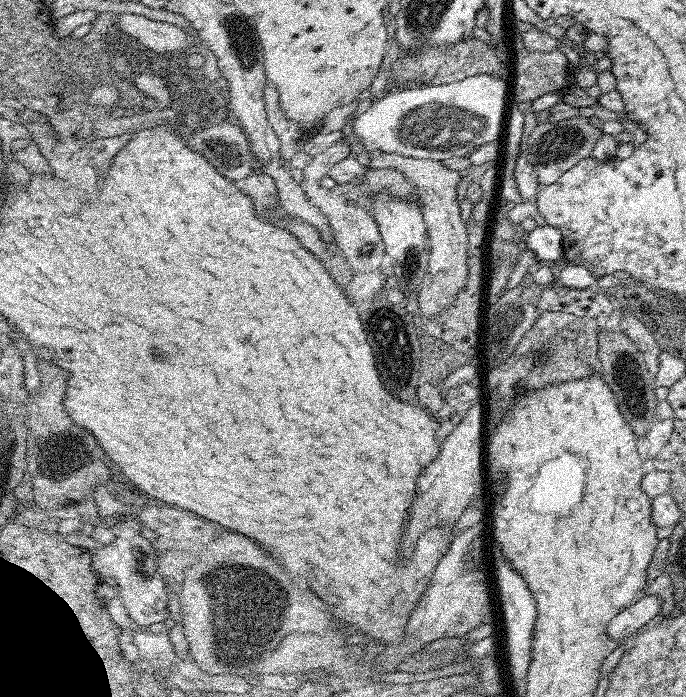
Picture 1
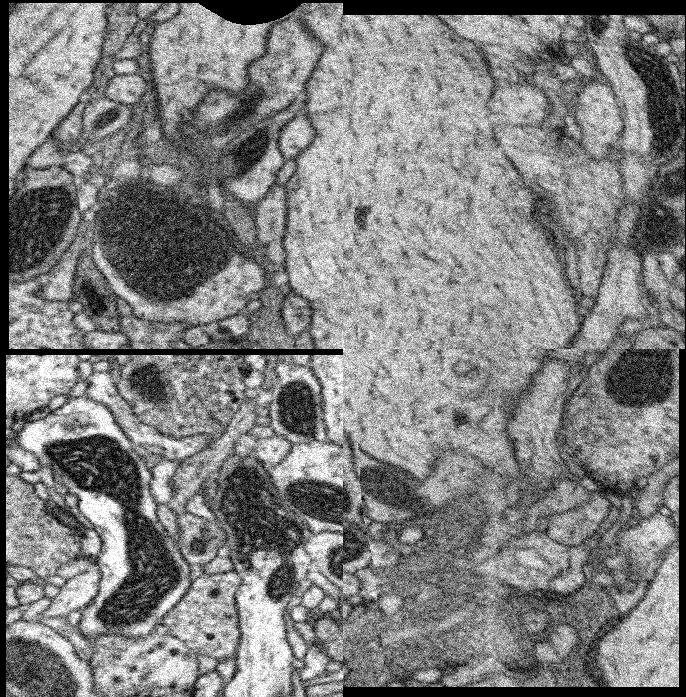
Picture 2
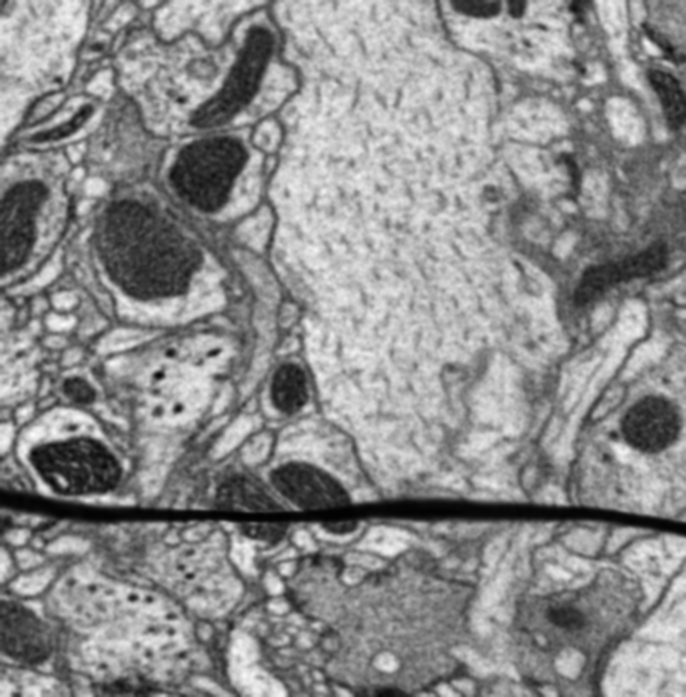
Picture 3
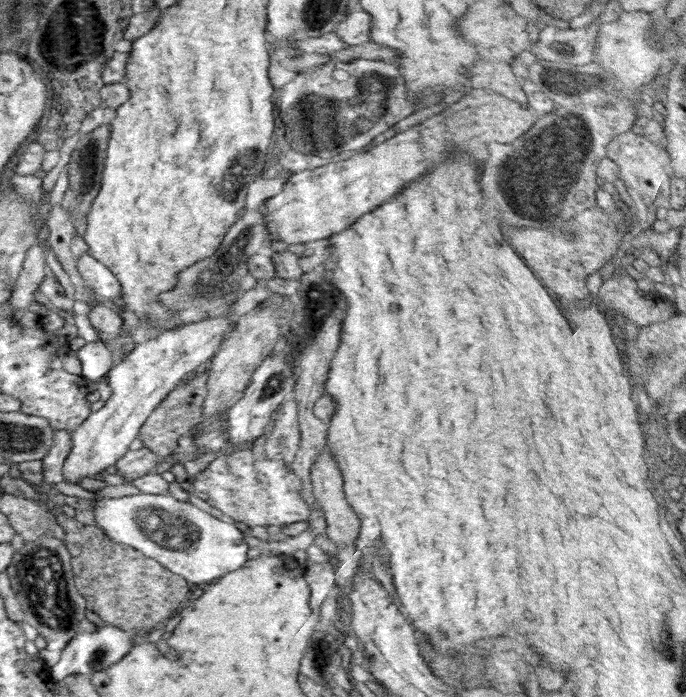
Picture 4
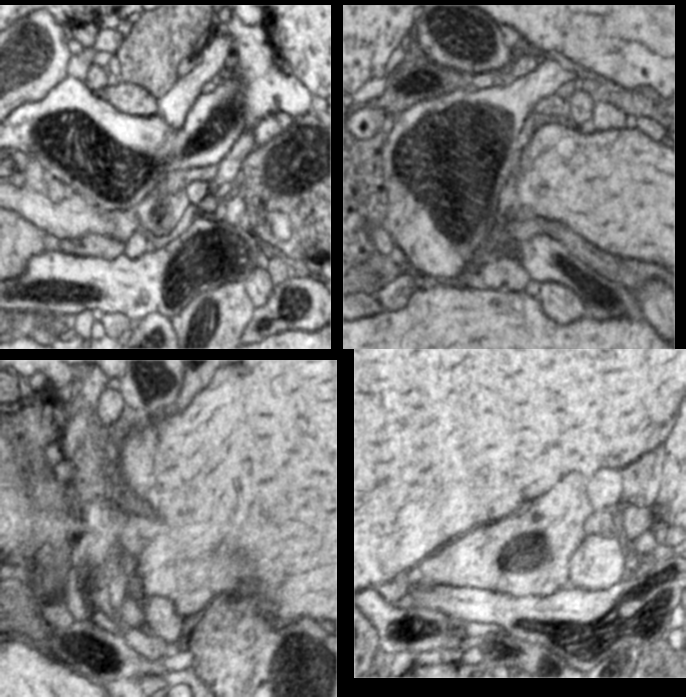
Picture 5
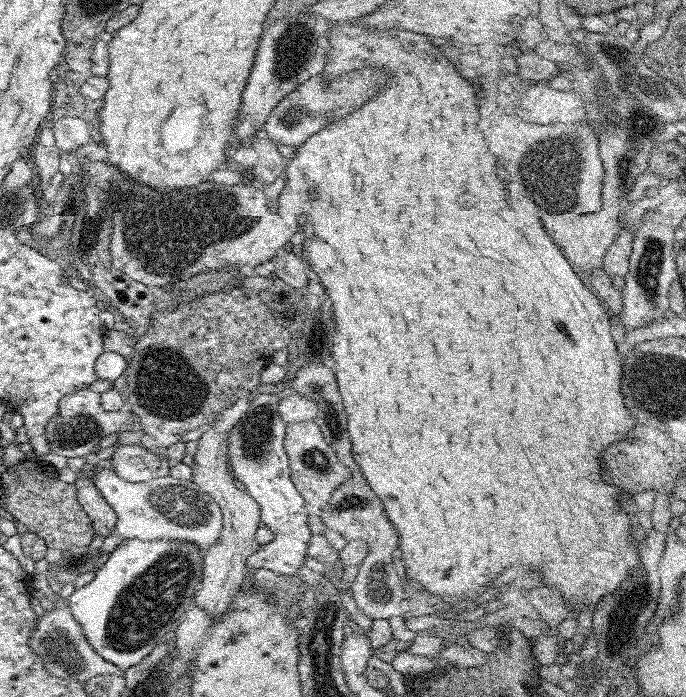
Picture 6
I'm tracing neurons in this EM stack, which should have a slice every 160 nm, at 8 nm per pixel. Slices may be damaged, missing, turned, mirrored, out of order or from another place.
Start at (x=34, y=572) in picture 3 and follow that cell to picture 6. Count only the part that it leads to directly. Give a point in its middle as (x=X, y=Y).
(x=103, y=517)

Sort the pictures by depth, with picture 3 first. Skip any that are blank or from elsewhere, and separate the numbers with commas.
3, 2, 5, 6, 1, 4

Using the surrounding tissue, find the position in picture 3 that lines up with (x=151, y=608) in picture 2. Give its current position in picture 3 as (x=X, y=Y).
(x=145, y=567)

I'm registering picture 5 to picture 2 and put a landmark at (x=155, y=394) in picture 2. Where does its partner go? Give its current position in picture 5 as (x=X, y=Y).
(x=302, y=159)

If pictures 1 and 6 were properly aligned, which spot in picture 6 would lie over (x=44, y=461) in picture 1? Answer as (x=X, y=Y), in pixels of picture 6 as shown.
(x=678, y=382)

